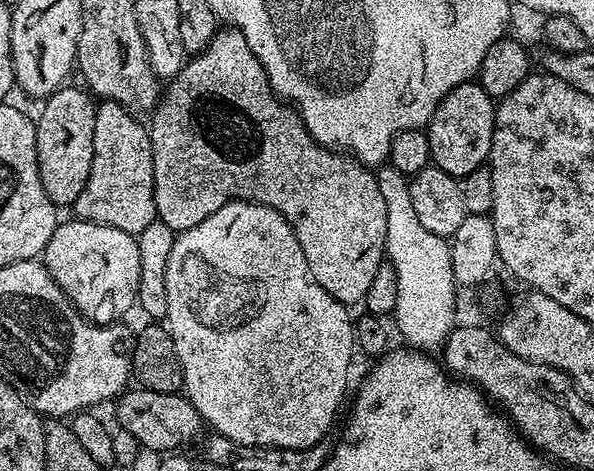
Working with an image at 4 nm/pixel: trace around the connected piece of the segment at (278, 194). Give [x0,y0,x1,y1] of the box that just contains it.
[148,26,386,306]

